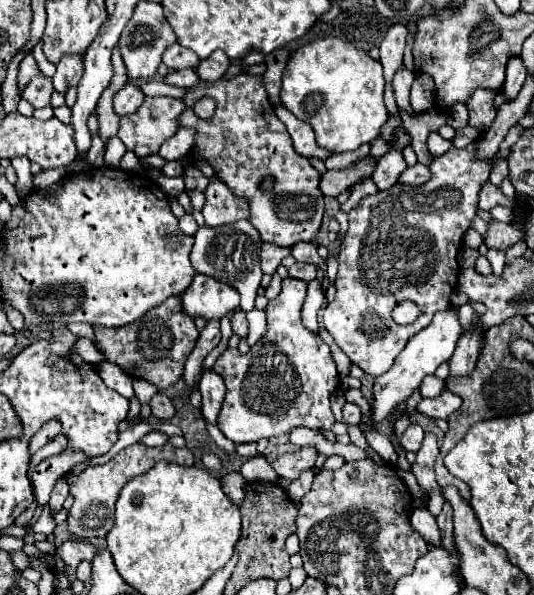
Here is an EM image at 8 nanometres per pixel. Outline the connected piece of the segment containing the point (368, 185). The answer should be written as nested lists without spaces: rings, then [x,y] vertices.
[[[367,178],[367,180],[363,180],[363,182],[359,182],[359,184],[355,184],[351,188],[351,196],[349,196],[349,200],[345,204],[341,204],[341,210],[349,214],[351,208],[355,208],[361,198],[365,198],[369,194],[377,194],[377,192],[379,192],[379,188],[375,186],[375,182],[371,178]]]

